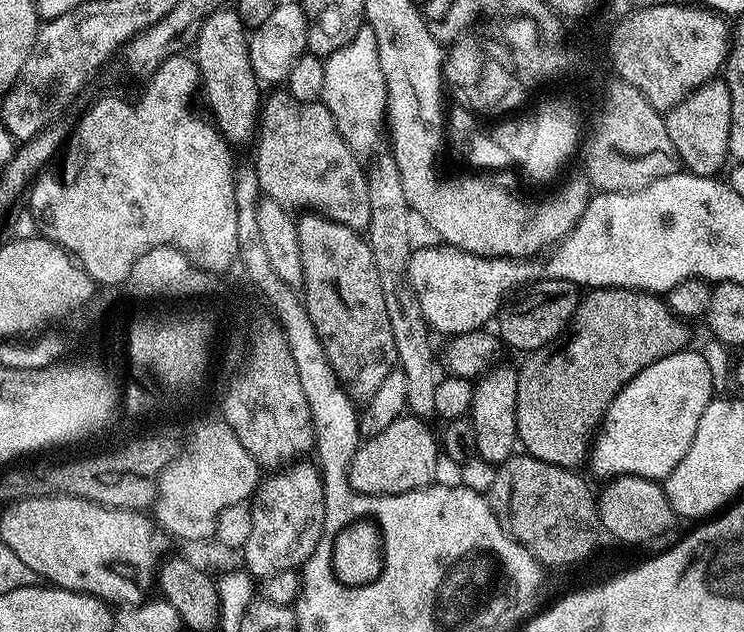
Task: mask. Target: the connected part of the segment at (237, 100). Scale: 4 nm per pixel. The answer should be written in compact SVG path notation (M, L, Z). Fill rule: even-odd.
M223 7L207 16L196 33L194 59L199 66L201 83L220 106L222 116L219 131L229 143L242 144L253 137L258 126L262 103L260 82L253 73L247 53L247 35L244 24L235 9Z

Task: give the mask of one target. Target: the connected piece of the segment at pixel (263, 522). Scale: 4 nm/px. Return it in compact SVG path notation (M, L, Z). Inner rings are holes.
M292 462L287 466L273 471L272 476L264 485L257 487L254 499L251 501L252 529L250 538L244 543L242 555L244 555L243 567L248 575L253 578L263 578L270 574L278 574L282 570L299 569L310 558L310 554L316 548L322 534L324 525L324 484L321 471L315 463L300 464L304 462Z

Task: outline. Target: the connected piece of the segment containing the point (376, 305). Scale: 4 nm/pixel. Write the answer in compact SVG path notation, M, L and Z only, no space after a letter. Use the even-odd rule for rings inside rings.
M311 210L296 220L298 250L302 254L302 299L310 322L324 347L325 357L340 384L360 398L370 393L388 367L397 367L394 331L387 314L374 256L367 239Z

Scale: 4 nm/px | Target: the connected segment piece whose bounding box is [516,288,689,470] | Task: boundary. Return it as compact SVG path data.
M593 288L581 299L576 317L572 319L570 331L567 333L566 341L568 345L565 346L564 352L549 351L545 354L543 351L531 353L527 357L528 360L524 365L519 365L518 371L520 377L518 378L518 406L516 407L516 435L518 437L518 444L527 455L538 458L542 462L550 462L559 468L571 468L573 470L579 469L580 463L587 461L590 456L590 449L594 443L594 437L601 427L604 415L608 412L609 406L612 405L612 400L619 394L626 385L635 378L642 370L646 370L646 366L650 366L654 362L658 362L662 358L666 358L675 352L683 352L689 347L688 344L688 328L689 325L685 323L681 317L674 315L668 309L667 303L659 295L650 292L636 292L632 288Z

